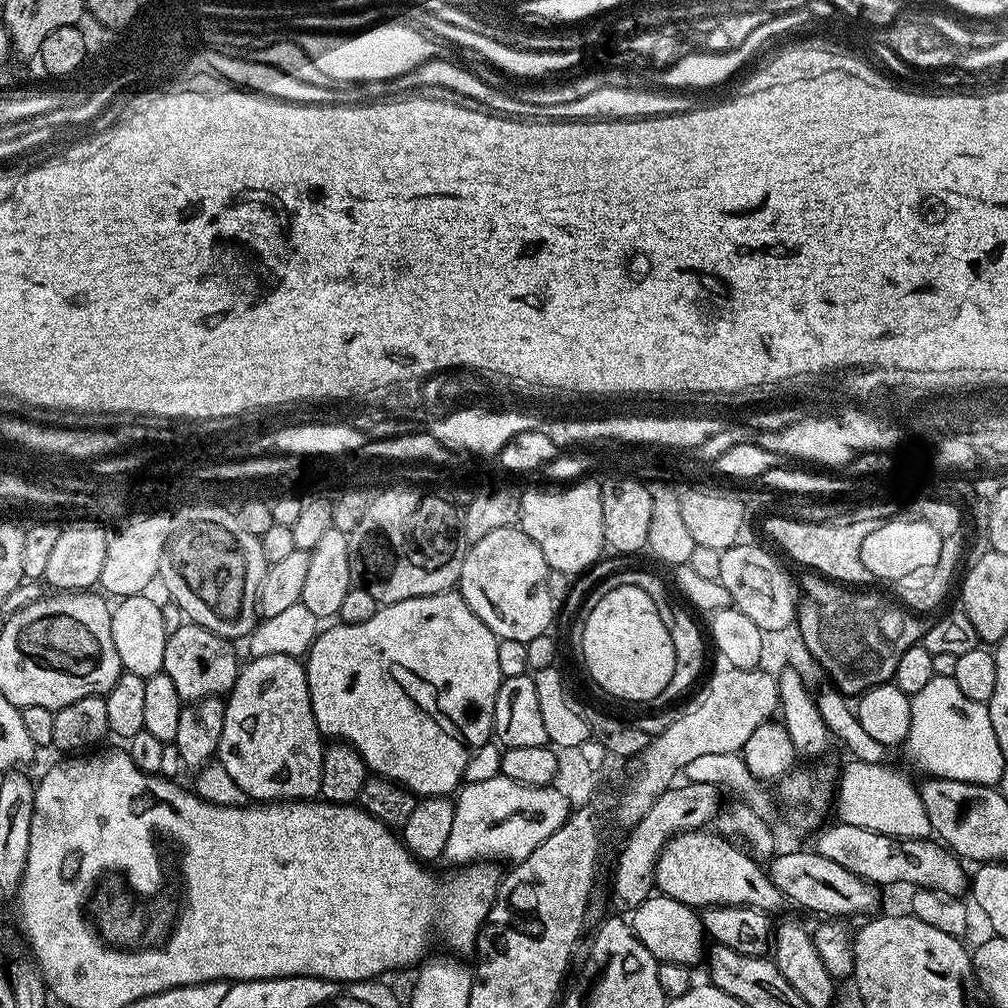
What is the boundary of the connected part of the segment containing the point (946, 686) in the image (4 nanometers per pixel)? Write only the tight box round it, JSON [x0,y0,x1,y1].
[906,675,1006,785]

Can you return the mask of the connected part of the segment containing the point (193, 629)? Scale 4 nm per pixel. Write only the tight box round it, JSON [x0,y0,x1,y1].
[163,622,242,702]

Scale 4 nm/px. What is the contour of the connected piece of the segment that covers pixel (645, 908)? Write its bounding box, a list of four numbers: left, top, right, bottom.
[630,894,706,966]

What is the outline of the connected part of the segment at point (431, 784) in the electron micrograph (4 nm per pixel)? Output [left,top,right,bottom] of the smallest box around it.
[306,590,502,797]

